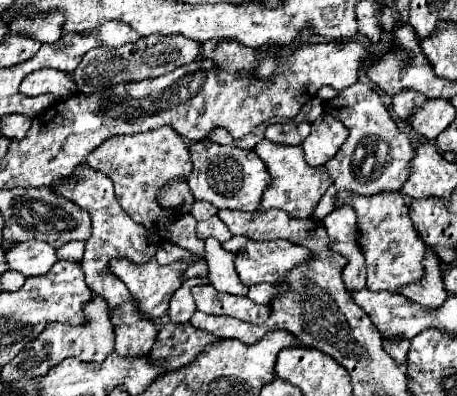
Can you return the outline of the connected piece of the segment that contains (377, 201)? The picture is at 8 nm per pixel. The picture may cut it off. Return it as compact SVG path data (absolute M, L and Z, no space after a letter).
M341 191L337 193L335 207L343 205L353 207L357 215L357 243L363 249L363 257L367 261L367 287L371 291L397 293L401 285L417 283L423 277L423 257L427 245L421 241L411 223L407 199L401 191L385 191L369 197Z

